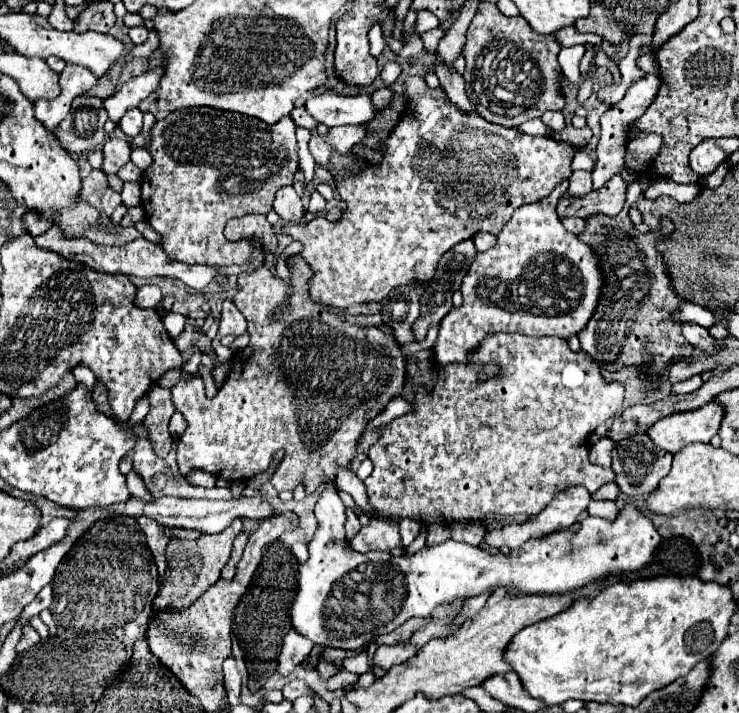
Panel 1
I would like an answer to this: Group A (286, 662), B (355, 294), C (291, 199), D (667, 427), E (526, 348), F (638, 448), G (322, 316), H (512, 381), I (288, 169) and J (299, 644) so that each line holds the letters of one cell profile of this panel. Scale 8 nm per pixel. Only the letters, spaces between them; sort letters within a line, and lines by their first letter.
A J
B
C
D
E H
F
G
I

